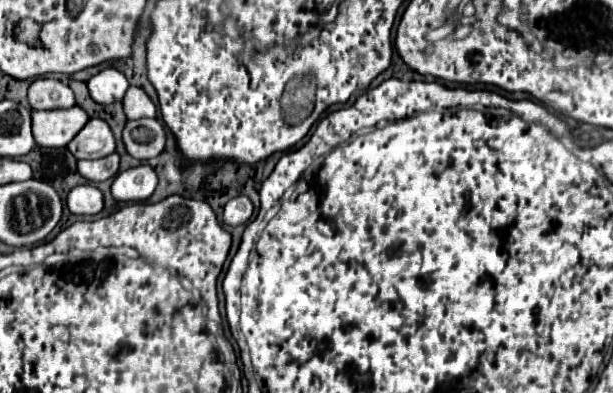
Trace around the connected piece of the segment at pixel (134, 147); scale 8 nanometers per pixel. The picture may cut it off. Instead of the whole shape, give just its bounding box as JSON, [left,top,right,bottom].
[123,119,167,161]

